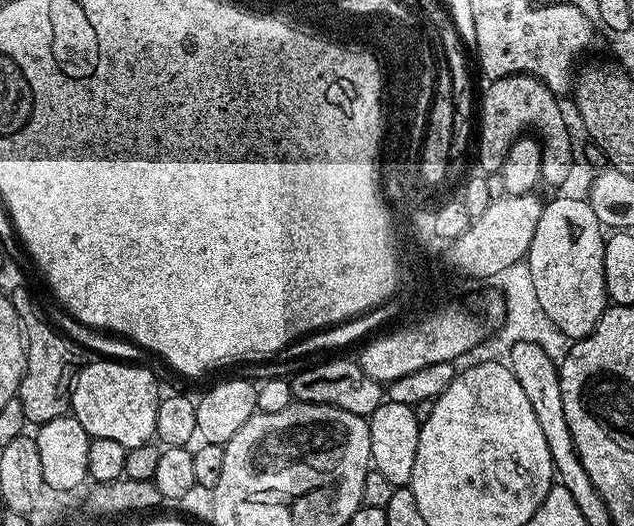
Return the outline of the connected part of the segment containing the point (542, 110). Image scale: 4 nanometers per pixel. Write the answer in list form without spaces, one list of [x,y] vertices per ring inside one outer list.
[[[512,74],[506,78],[495,78],[485,86],[483,93],[487,100],[479,100],[479,138],[481,143],[476,143],[475,154],[481,161],[480,169],[485,172],[500,171],[503,160],[511,148],[511,130],[518,130],[524,135],[532,132],[539,139],[543,151],[543,182],[547,187],[559,188],[567,177],[575,161],[575,145],[569,138],[567,125],[563,122],[559,110],[558,95],[547,88],[547,84],[540,82],[529,74]]]

